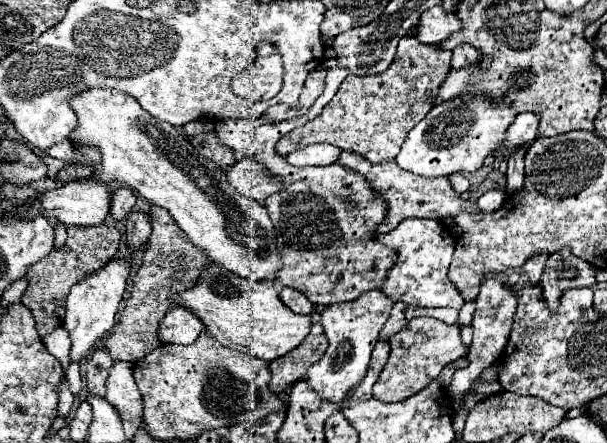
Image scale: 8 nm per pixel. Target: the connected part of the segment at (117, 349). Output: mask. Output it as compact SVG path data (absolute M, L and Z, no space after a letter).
M152 205L150 223L152 235L144 251L144 261L134 275L134 287L126 301L122 317L106 341L106 349L110 351L110 357L116 361L120 359L136 363L138 359L142 359L144 355L154 351L154 347L160 345L160 339L156 337L156 327L162 315L172 307L172 303L168 301L170 291L178 291L178 287L190 287L194 279L200 275L202 267L208 263L206 253L202 253L202 249L190 243L186 233L180 231L178 223L166 209Z

